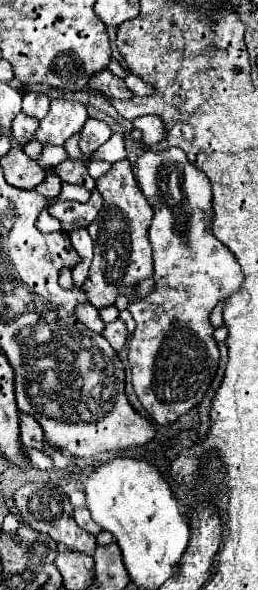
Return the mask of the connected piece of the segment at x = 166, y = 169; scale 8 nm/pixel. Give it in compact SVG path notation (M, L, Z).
M168 148L162 152L144 150L136 160L136 180L154 206L154 218L150 226L150 246L154 254L154 290L146 298L138 298L136 286L120 286L118 294L128 298L128 310L136 320L136 332L130 338L128 362L132 368L132 386L144 406L144 410L166 426L194 408L206 394L210 382L218 370L218 344L212 338L214 328L208 320L212 308L226 302L242 286L242 272L232 258L230 250L212 234L212 190L210 180L198 168L194 168L180 148Z

